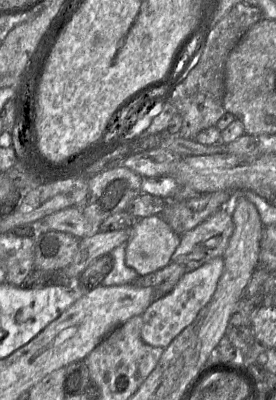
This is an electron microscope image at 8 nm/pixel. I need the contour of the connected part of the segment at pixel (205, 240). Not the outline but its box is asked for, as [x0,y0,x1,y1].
[171,206,234,272]

